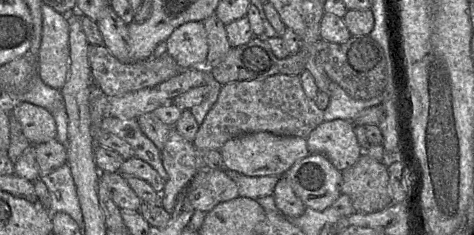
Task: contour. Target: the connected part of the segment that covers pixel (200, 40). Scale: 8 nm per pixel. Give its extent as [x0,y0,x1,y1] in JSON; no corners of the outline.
[166,21,208,69]

